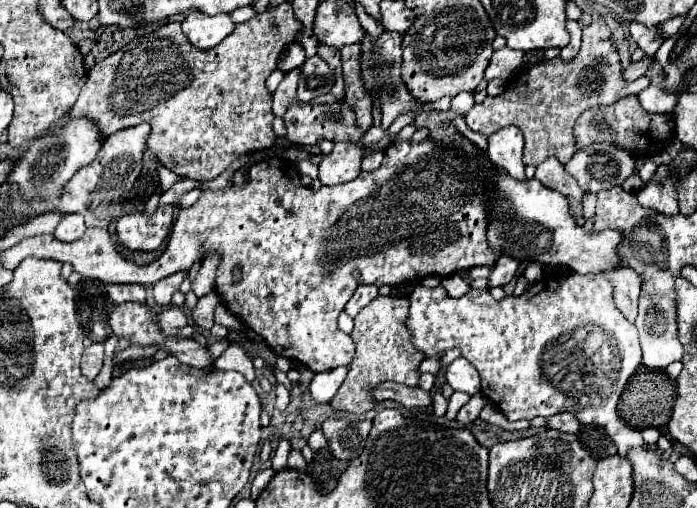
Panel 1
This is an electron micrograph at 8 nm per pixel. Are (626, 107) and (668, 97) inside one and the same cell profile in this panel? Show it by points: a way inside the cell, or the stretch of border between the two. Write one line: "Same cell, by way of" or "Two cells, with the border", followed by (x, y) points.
Two cells, with the border (638, 95), (641, 106), (648, 113), (672, 115)

